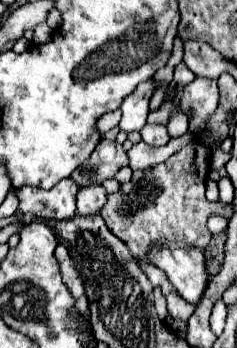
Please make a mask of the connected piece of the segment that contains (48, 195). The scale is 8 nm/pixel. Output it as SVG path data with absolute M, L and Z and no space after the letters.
M62 179L52 189L40 189L40 187L22 187L16 189L20 199L20 213L32 213L40 219L72 219L76 215L76 191L80 187L72 179Z

